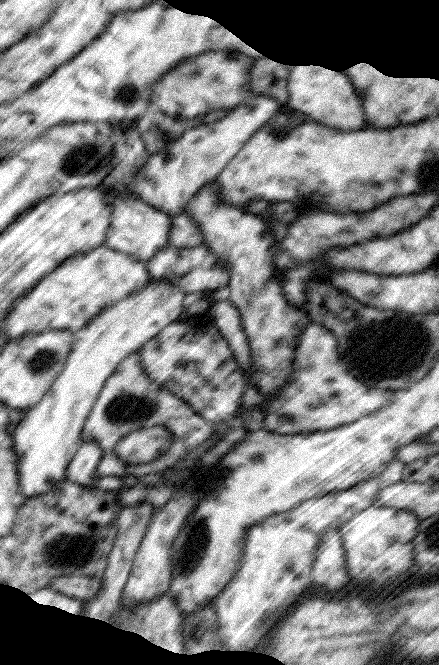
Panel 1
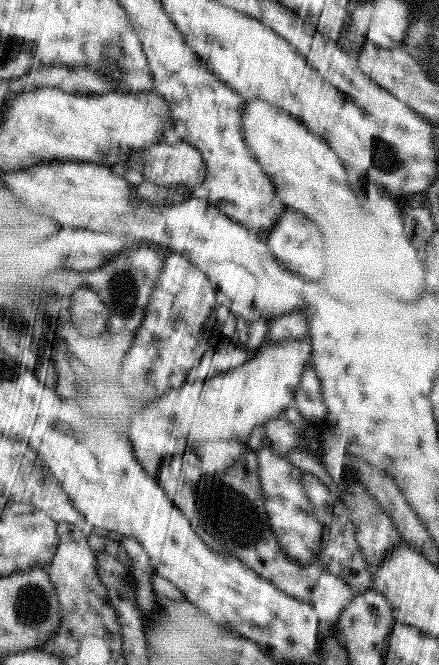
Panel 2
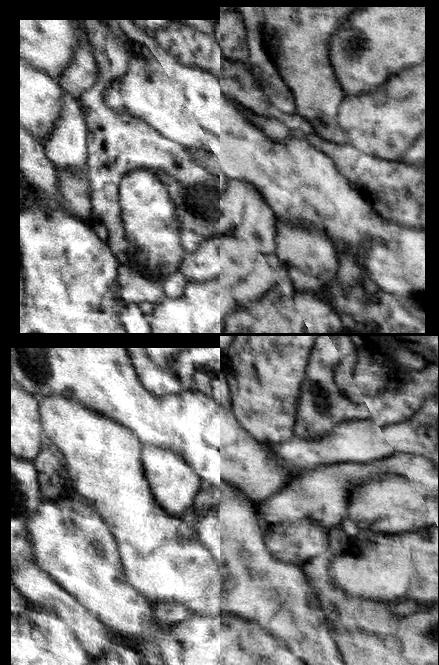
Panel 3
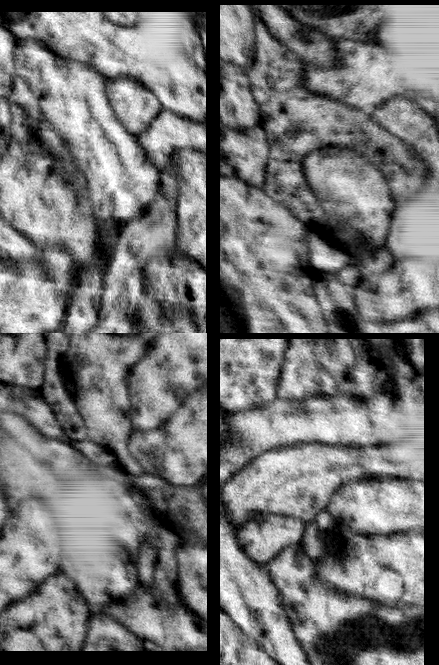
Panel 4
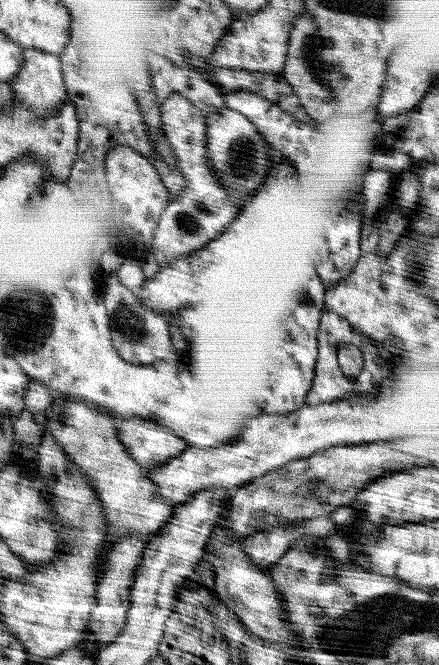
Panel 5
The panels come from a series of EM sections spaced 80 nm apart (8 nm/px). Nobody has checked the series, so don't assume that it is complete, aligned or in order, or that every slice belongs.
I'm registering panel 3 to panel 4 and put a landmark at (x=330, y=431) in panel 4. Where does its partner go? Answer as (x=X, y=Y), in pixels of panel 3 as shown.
(x=354, y=449)

